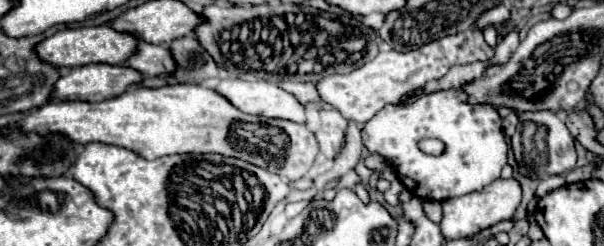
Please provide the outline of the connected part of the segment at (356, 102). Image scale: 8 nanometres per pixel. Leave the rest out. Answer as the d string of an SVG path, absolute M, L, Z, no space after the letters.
M467 30L455 36L445 36L411 52L397 52L390 44L382 42L379 45L379 54L373 60L355 68L349 74L323 76L321 80L315 82L315 88L319 92L319 98L331 104L335 110L339 110L347 120L365 124L383 106L395 104L401 96L423 88L433 78L443 78L451 66L473 64L477 60L487 62L493 58L493 54L495 50L487 46L479 30Z

